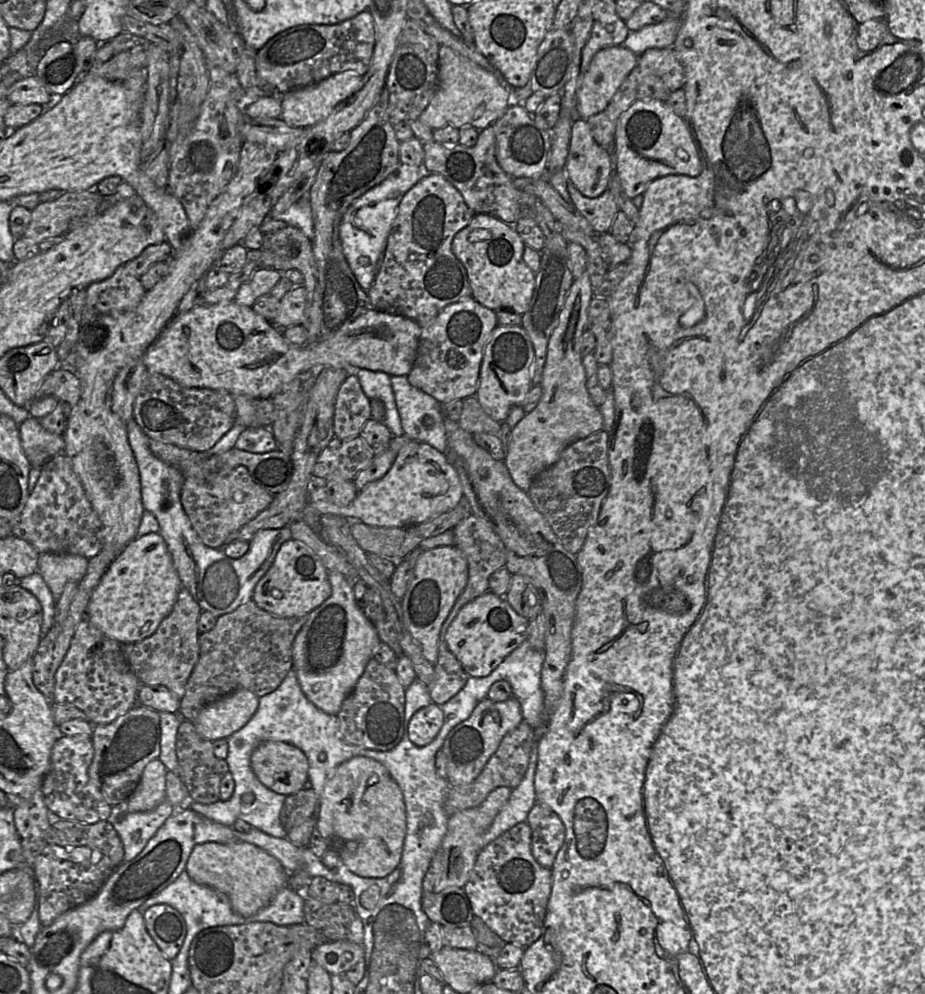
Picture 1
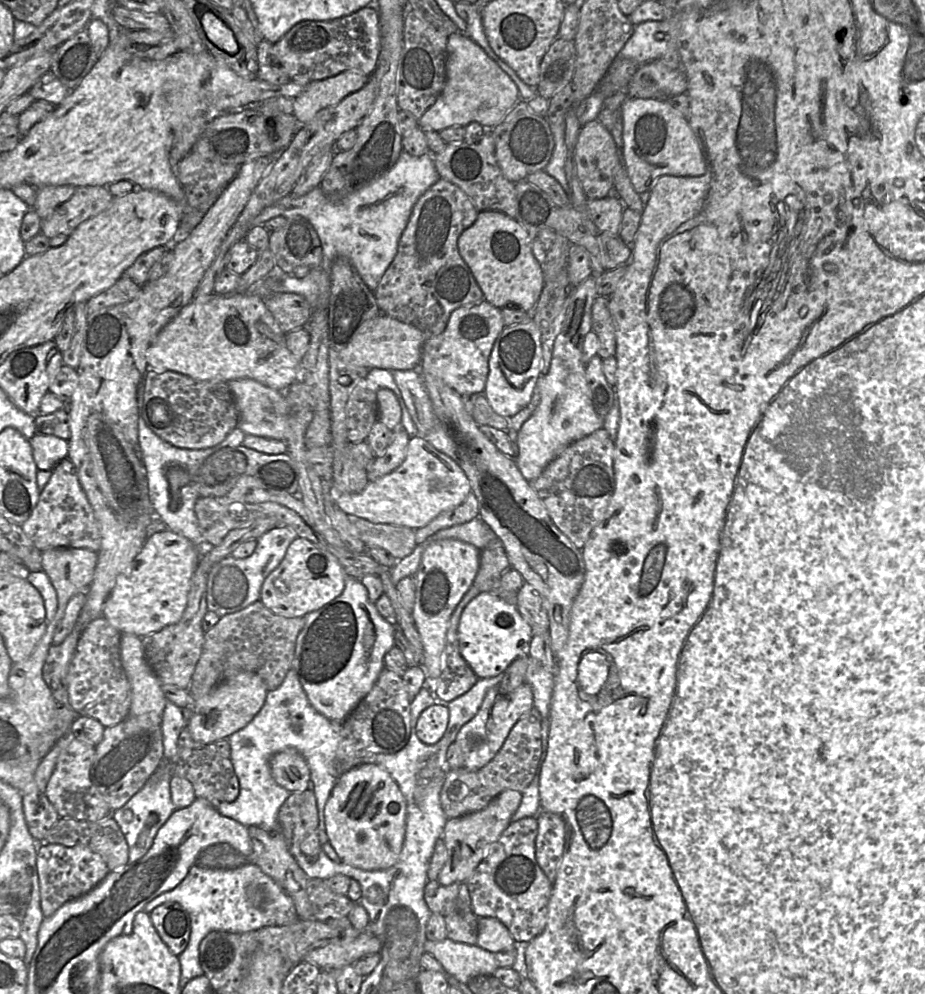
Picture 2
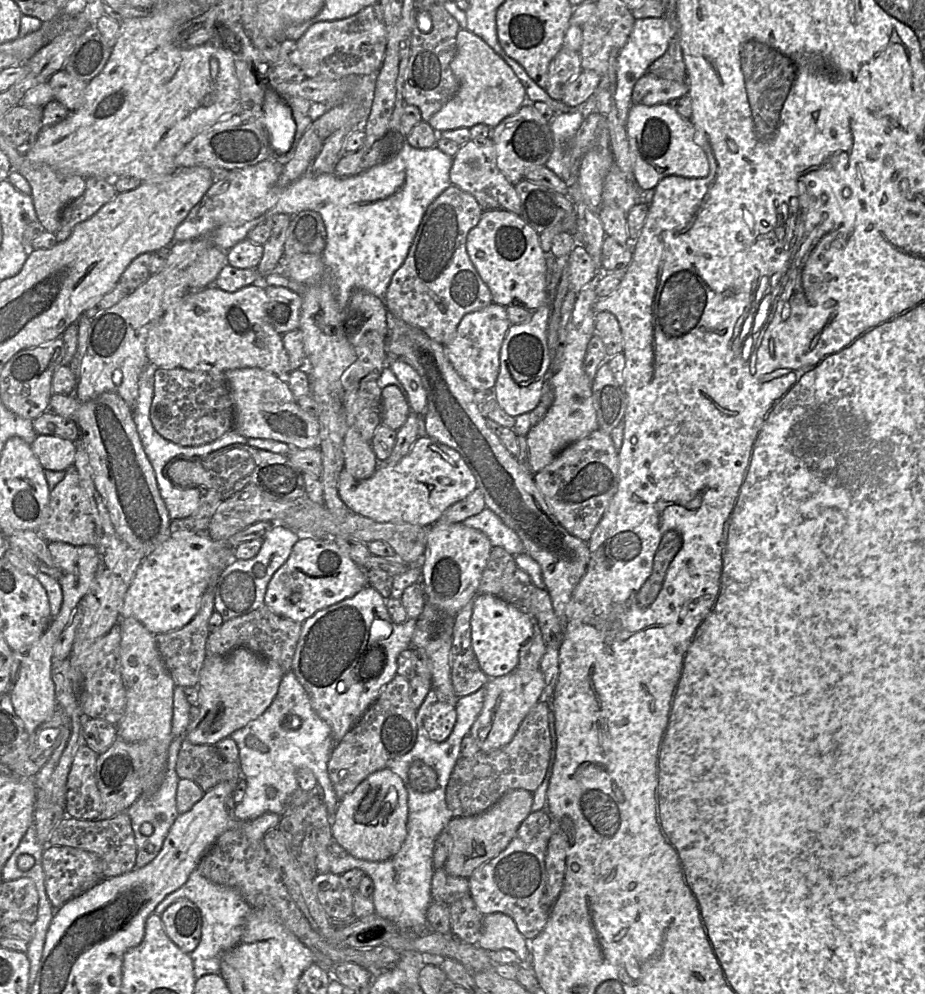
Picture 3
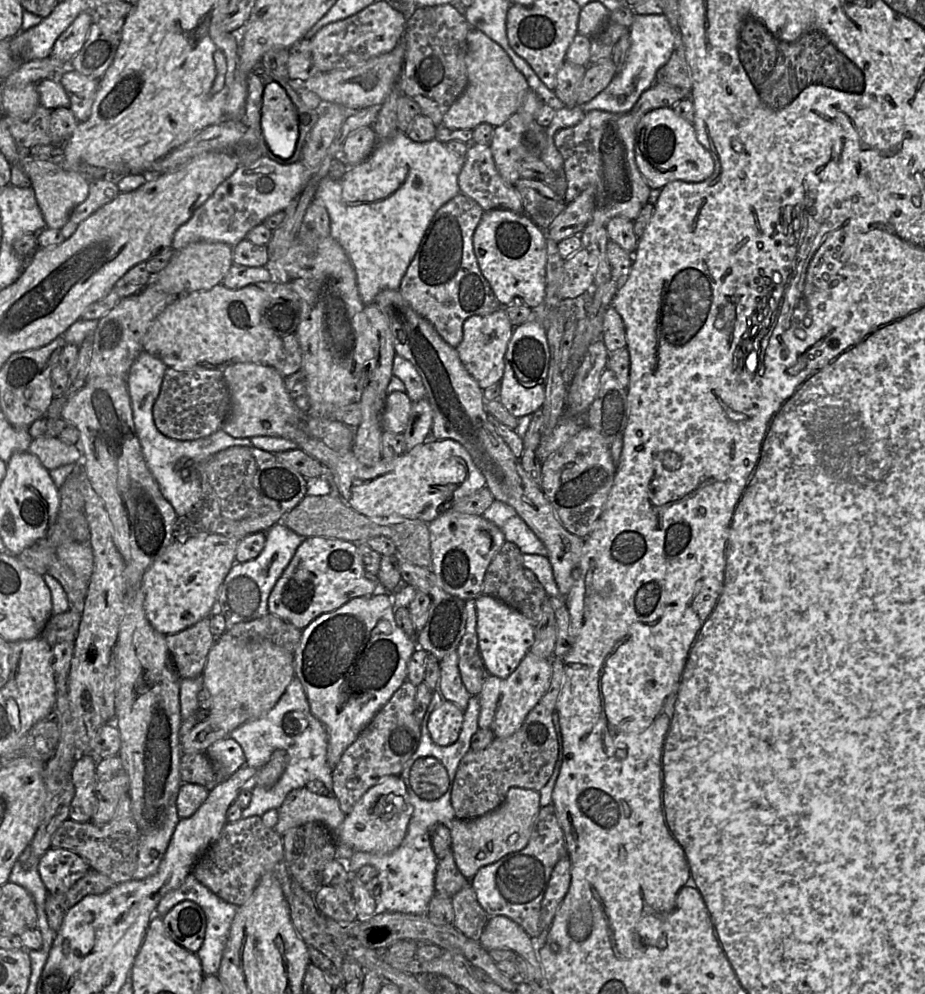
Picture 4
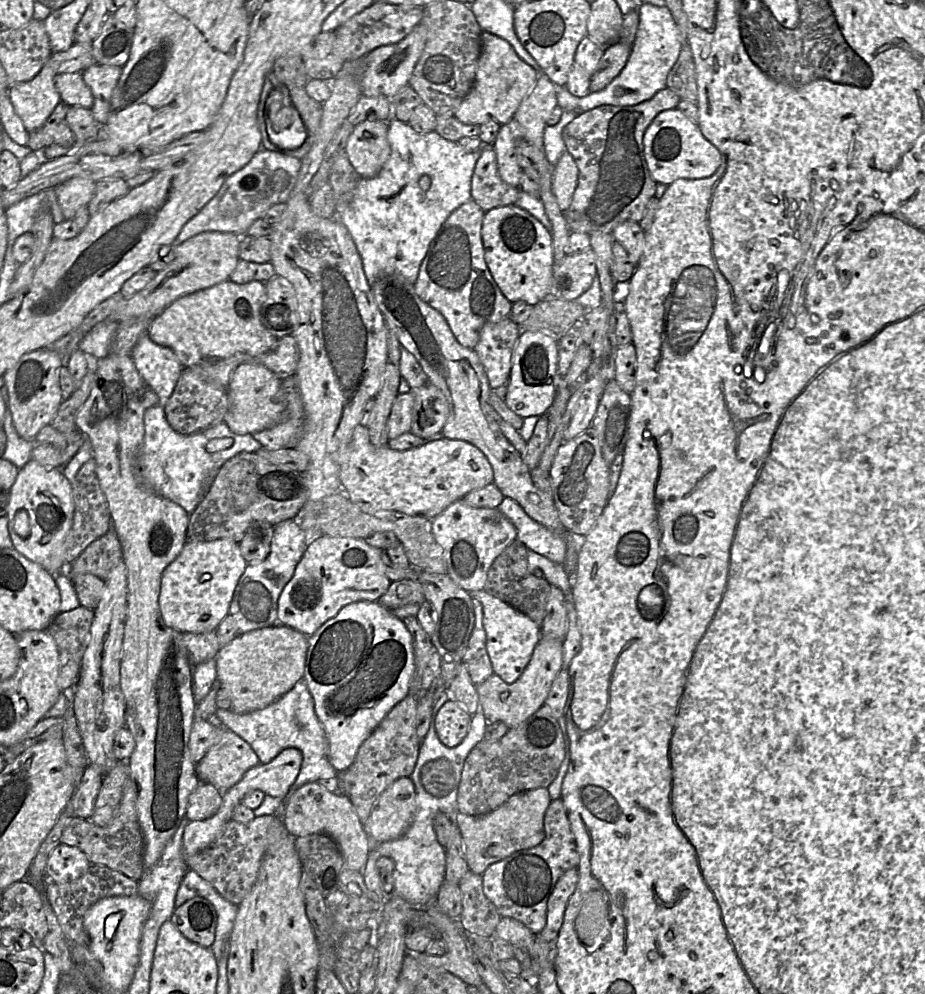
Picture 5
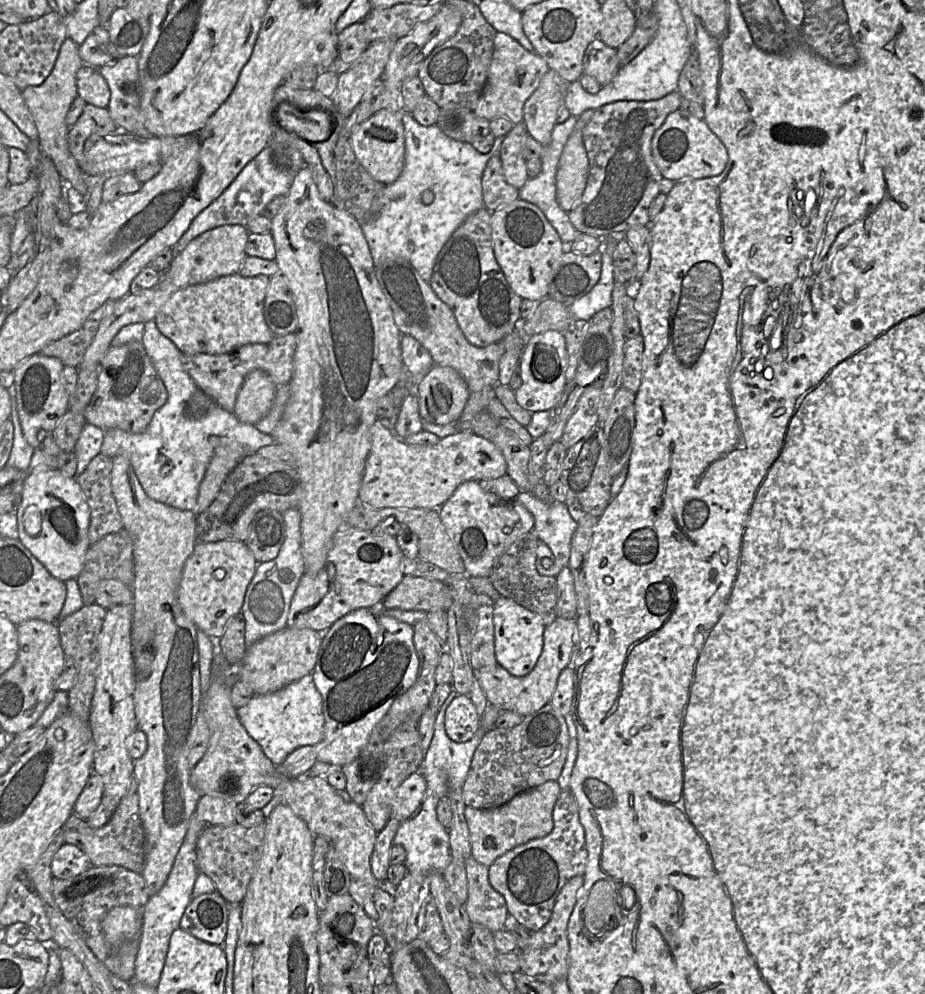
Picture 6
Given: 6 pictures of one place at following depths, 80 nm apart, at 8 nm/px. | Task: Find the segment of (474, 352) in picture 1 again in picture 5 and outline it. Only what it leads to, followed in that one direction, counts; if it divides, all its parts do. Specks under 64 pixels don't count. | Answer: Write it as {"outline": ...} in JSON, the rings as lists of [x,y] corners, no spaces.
{"outline":[[[508,317],[487,323],[480,330],[479,341],[473,349],[485,369],[491,389],[507,385],[519,335],[519,326]]]}

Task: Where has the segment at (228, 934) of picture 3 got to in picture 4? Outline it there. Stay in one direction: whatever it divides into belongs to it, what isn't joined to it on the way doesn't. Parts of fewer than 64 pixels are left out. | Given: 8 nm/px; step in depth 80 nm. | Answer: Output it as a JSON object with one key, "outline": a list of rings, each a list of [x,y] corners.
{"outline":[[[191,872],[186,877],[185,881],[178,888],[169,892],[160,901],[156,909],[156,915],[160,915],[163,917],[175,905],[177,905],[178,903],[184,900],[190,900],[197,903],[205,912],[207,918],[205,939],[200,950],[196,952],[196,954],[201,961],[204,975],[205,976],[216,975],[219,972],[223,953],[229,938],[232,922],[235,918],[239,906],[236,906],[220,898],[217,894],[212,892],[208,887],[206,887],[200,881],[198,881],[195,875]]]}

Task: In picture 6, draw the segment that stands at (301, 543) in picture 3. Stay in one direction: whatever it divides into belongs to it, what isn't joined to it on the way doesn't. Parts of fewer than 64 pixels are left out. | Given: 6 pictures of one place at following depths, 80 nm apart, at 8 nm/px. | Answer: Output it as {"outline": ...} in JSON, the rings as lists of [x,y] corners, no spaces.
{"outline":[[[342,527],[333,536],[325,566],[317,574],[304,573],[301,577],[291,601],[287,627],[325,632],[335,621],[351,611],[381,607],[383,599],[405,576],[401,570],[403,559],[395,536],[377,537],[371,531]]]}

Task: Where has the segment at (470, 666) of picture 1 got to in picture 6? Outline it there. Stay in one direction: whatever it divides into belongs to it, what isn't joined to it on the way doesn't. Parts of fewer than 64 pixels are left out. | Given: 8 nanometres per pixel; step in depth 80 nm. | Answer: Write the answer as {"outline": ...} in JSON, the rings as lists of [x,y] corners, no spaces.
{"outline":[[[499,597],[494,601],[493,623],[497,664],[515,677],[529,674],[535,667],[543,649],[546,626],[542,618],[511,599]]]}

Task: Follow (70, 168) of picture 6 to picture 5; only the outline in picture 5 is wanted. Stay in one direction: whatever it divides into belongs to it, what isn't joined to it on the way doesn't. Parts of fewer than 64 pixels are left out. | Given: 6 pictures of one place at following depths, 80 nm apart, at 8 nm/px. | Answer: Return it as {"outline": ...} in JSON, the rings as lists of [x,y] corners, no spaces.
{"outline":[[[47,62],[32,80],[8,87],[9,99],[28,132],[40,129],[61,102],[55,87],[56,76]]]}

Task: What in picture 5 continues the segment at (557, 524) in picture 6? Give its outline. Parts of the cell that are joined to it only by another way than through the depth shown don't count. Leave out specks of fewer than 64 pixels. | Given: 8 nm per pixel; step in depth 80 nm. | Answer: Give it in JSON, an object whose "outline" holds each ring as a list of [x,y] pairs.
{"outline":[[[504,498],[497,507],[515,526],[517,539],[529,550],[557,564],[565,560],[567,539],[532,520],[513,499]]]}

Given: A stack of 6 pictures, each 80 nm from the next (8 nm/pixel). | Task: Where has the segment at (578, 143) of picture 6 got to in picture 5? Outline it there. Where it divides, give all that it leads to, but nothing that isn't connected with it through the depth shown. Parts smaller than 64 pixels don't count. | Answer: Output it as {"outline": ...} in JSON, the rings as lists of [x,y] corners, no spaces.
{"outline":[[[565,151],[554,165],[552,191],[559,209],[564,213],[572,203],[579,170],[571,154]]]}

